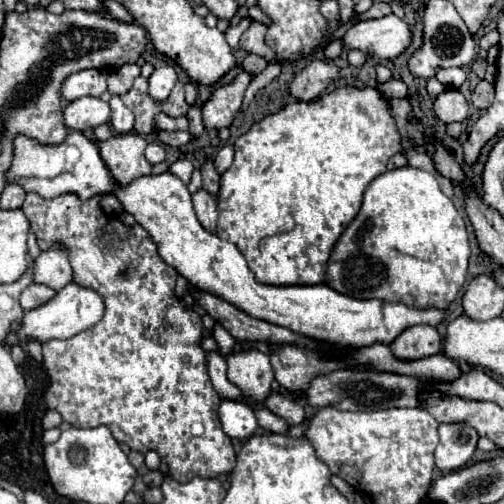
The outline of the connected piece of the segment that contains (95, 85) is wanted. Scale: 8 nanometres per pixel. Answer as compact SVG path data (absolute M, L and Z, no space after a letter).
M81 70L65 78L61 86L61 96L67 102L73 102L83 96L101 96L107 90L107 82L101 70Z

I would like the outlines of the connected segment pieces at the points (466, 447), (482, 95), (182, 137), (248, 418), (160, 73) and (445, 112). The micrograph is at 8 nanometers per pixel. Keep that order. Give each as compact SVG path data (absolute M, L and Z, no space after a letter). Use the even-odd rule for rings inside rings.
M463 422L439 424L439 444L435 448L435 466L441 472L453 472L465 466L475 448L479 434L475 428Z
M481 80L477 84L477 88L473 90L473 96L471 96L471 102L477 110L487 110L489 104L493 102L493 84L487 82L487 80Z
M157 132L159 134L159 138L161 138L161 142L165 142L165 144L169 144L169 146L183 146L183 144L187 144L187 142L191 142L193 140L193 134L191 132Z
M223 398L221 404L219 404L217 414L219 414L221 428L229 438L247 440L249 436L255 434L255 430L259 426L253 410L241 400Z
M161 66L155 68L151 78L149 78L149 96L155 102L165 102L177 82L177 74L171 66Z
M445 88L435 100L433 100L433 110L437 118L445 124L451 122L463 122L465 116L469 114L469 106L465 106L465 96L459 90ZM467 108L467 112L465 112Z

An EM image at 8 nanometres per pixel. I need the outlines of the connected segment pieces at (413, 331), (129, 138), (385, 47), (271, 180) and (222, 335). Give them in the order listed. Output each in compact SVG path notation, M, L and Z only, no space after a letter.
M433 326L407 328L391 344L391 352L397 360L421 360L441 350L441 336Z
M135 132L111 136L105 142L97 142L97 146L115 180L121 184L129 184L133 178L151 172L151 164L143 154L147 142Z
M395 14L351 26L341 38L345 50L363 50L375 60L397 58L411 42L409 26Z
M337 88L335 92L323 94L315 102L295 102L279 110L277 114L265 116L261 122L253 124L249 132L239 136L235 140L235 160L227 172L221 174L221 188L217 194L217 206L219 206L219 220L217 220L217 236L227 238L233 242L239 252L245 256L251 272L255 272L257 282L271 284L271 286L293 286L293 284L323 284L327 278L327 260L333 252L335 242L343 234L343 230L351 224L351 220L357 216L363 200L363 192L369 186L373 178L385 172L387 162L393 154L397 154L401 148L401 136L395 128L395 120L389 114L387 100L377 92L377 88Z
M215 324L213 338L215 338L217 346L219 346L217 352L219 352L221 356L229 356L231 350L233 350L233 346L235 346L235 338L233 338L225 328L221 328L221 324Z

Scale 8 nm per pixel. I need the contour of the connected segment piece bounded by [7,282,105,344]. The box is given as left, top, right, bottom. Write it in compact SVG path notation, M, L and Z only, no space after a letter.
M67 284L65 288L61 288L57 292L57 296L53 300L49 300L49 304L43 304L35 310L29 310L23 320L19 324L13 324L13 332L9 334L9 344L23 344L29 338L35 338L39 342L51 340L51 338L71 338L87 328L93 328L105 312L105 300L99 292L95 292L93 288L85 288L79 284Z

